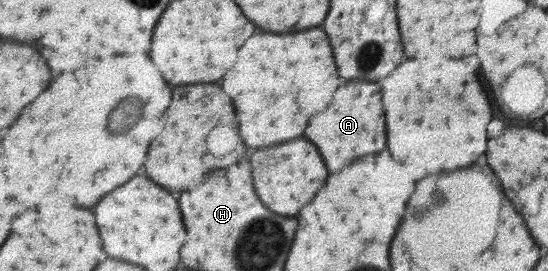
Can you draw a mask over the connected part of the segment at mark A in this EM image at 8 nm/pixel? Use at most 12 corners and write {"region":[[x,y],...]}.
{"region":[[351,82],[305,136],[329,170],[389,150],[383,92]]}

